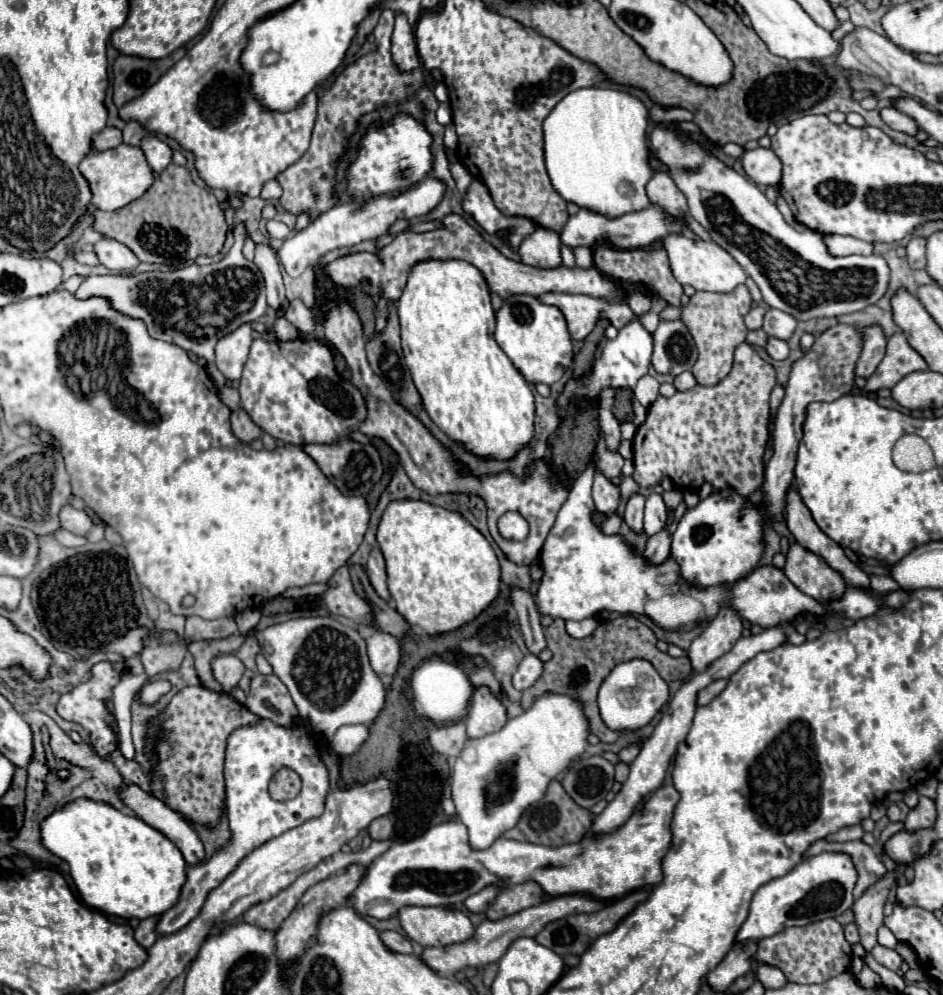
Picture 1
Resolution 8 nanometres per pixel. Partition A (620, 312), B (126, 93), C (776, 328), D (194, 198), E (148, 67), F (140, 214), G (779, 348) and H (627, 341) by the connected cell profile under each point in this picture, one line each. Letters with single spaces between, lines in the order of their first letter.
A
B E
C
D F
G
H

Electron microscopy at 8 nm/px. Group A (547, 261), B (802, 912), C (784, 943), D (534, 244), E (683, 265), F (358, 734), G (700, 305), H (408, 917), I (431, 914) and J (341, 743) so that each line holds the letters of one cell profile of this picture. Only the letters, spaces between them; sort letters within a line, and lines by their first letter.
A D
B
C
E
F J
G
H I

